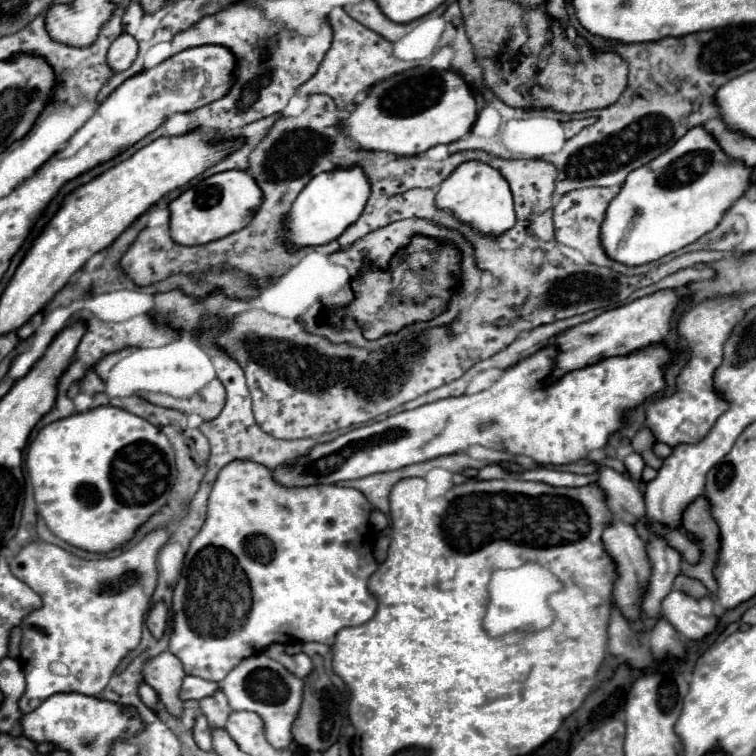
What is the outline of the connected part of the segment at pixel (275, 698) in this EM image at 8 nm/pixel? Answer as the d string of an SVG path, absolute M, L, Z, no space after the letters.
M264 653L250 655L236 665L224 681L220 681L220 689L226 693L232 711L252 711L264 721L264 733L268 743L278 749L286 751L292 743L292 723L298 715L298 707L302 703L302 687L304 681L296 675L290 675L286 667Z

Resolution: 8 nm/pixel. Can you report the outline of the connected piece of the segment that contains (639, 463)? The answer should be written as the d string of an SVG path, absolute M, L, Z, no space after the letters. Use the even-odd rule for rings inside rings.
M630 453L626 459L624 459L624 465L626 465L626 471L630 475L632 481L640 481L642 479L642 469L644 469L644 461L638 453Z

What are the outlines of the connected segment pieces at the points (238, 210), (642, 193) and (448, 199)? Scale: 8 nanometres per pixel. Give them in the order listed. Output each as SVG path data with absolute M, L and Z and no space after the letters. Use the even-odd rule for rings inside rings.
M244 171L216 173L208 179L202 179L198 185L182 191L180 197L170 201L170 235L178 245L204 245L204 243L222 239L246 227L246 223L250 223L250 219L256 215L260 203L262 203L262 191L258 189L256 181L248 173Z
M704 127L690 129L682 139L674 143L674 147L670 147L650 163L630 171L626 183L620 187L618 195L610 201L610 207L606 209L606 219L602 221L600 231L602 249L606 251L606 255L610 255L610 259L634 267L658 261L660 257L674 253L688 243L694 243L704 233L712 231L720 223L726 209L744 195L750 173L750 167L726 157L720 145Z
M478 161L462 163L444 183L440 183L436 193L436 207L450 211L456 219L468 223L474 231L488 237L498 237L516 223L514 201L506 179L496 169Z

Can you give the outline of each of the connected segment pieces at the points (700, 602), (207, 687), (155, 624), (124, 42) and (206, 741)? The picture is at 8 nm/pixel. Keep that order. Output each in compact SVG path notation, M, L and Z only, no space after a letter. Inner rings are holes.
M670 591L662 599L662 615L674 625L674 629L686 639L704 639L716 629L718 617L712 613L714 601L710 597L694 599L684 591Z
M186 675L180 687L180 699L188 701L188 699L202 699L202 697L210 697L214 695L214 691L218 689L218 683L194 677L194 675Z
M160 601L160 603L156 603L156 605L150 607L146 625L148 625L148 629L152 631L154 637L162 637L164 627L166 627L166 615L168 615L168 607L166 607L164 601Z
M120 33L118 39L114 39L114 43L110 45L108 65L112 67L112 71L124 71L132 65L136 55L138 55L138 41L128 33Z
M200 715L196 719L194 725L194 741L202 751L212 751L212 737L210 737L210 725L208 719L204 715Z

